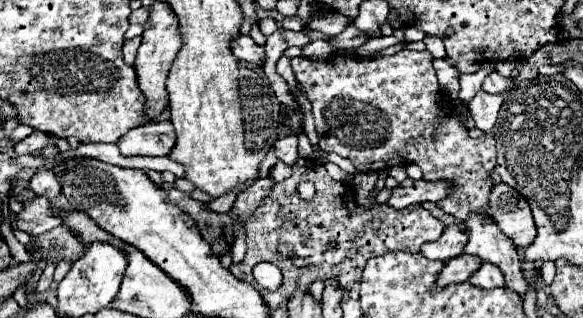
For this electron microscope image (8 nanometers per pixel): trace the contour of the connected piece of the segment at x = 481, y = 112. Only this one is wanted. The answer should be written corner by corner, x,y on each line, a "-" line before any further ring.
480,91
470,103
468,109
476,121
476,127
484,133
490,133
492,127
496,125
498,111
502,107
502,95
490,95
486,91

